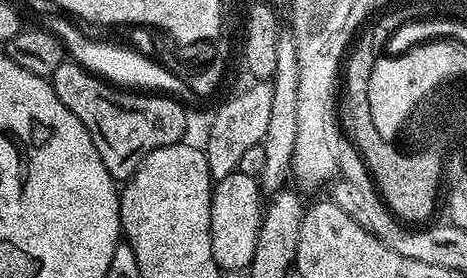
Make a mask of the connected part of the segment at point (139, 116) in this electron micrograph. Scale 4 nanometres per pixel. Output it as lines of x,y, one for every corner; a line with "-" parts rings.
72,59
55,67
51,84
58,99
87,127
107,171
118,183
128,181
148,153
184,138
186,106
168,95
118,87

